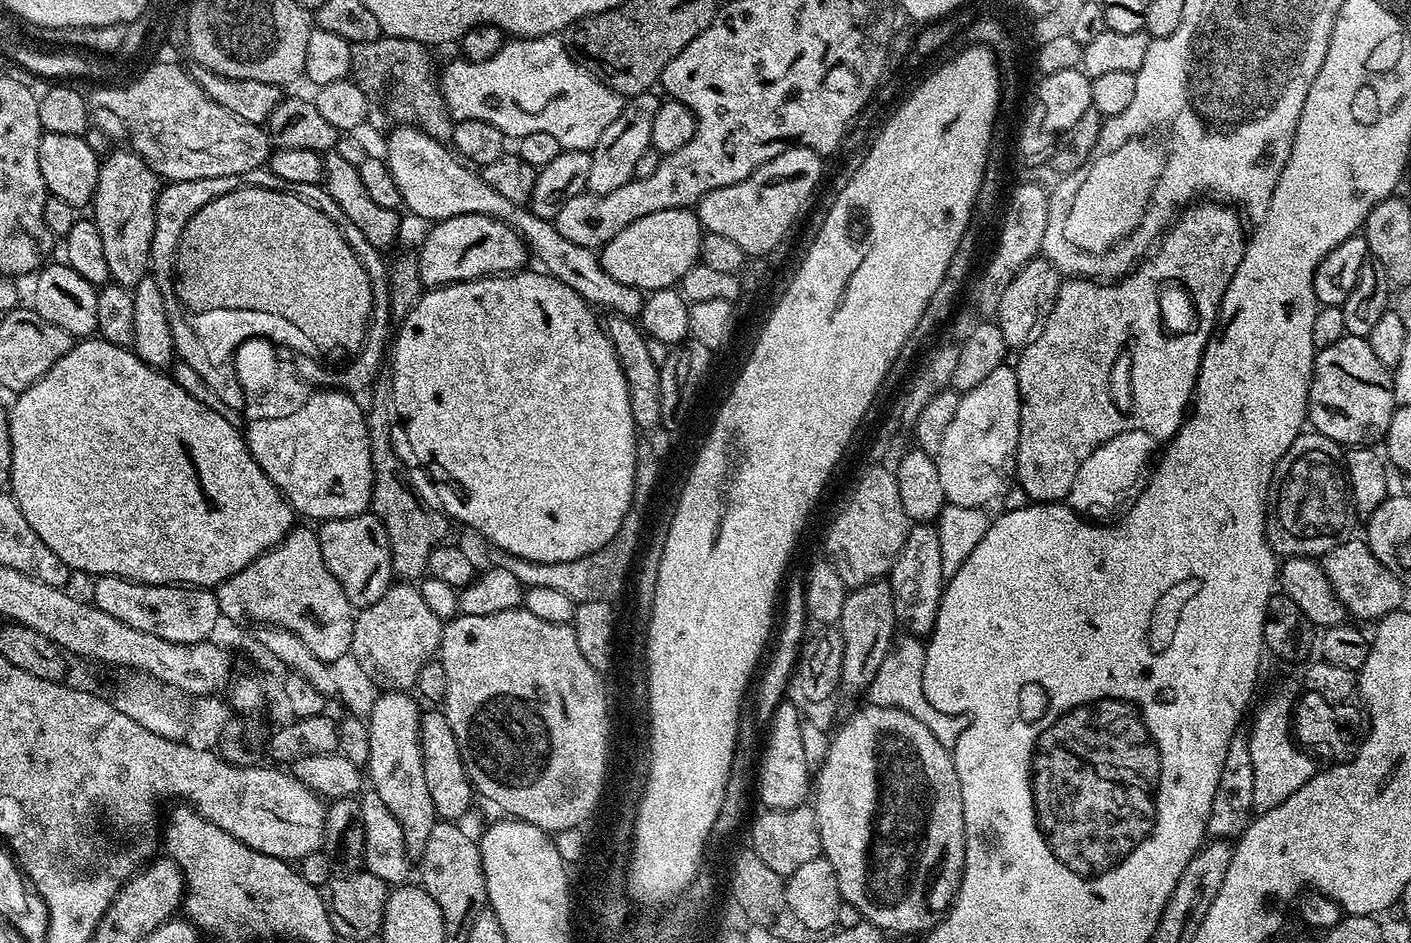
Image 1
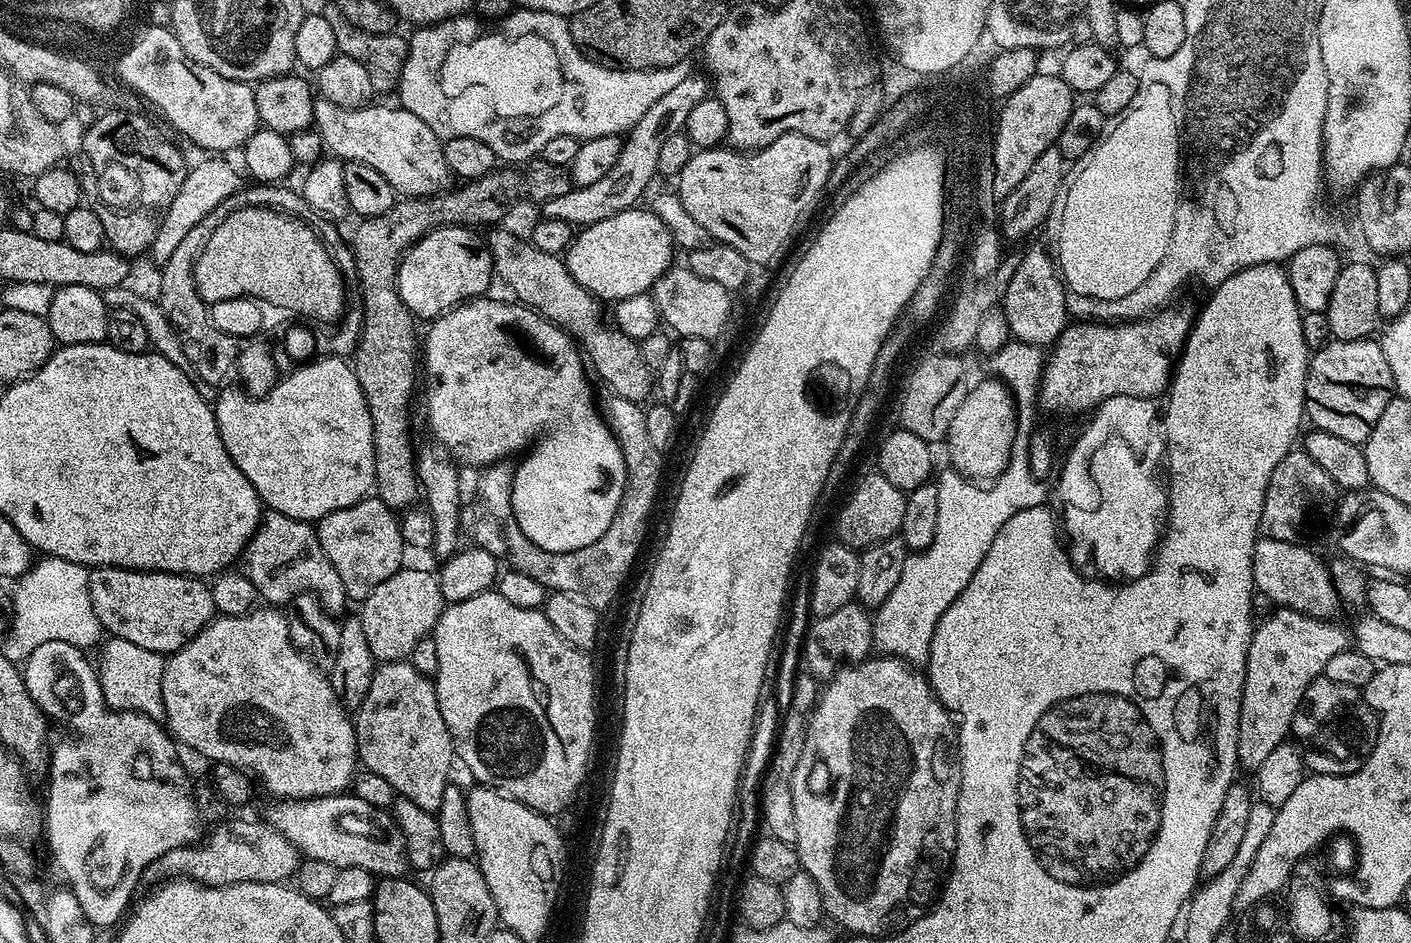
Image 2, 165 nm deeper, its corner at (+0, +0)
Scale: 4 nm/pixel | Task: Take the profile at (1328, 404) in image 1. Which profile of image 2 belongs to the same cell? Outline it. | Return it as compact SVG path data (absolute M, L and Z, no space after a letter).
M1375 339L1332 340L1324 348L1311 353L1304 387L1304 411L1319 431L1338 434L1338 438L1346 438L1346 442L1363 445L1370 438L1370 430L1374 430L1378 418L1382 418L1382 410L1386 410L1388 403L1394 399L1395 391L1390 362L1386 362L1386 354Z

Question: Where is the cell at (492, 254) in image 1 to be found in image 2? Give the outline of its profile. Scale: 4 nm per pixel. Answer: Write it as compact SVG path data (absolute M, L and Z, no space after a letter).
M468 226L433 228L401 259L396 270L396 288L413 317L431 322L465 300L480 298L487 293L484 291L494 281L492 256L488 253L487 243L472 232L475 231Z

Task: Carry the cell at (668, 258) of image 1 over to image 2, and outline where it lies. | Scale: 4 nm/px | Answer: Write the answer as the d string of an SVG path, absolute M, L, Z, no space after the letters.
M647 207L627 208L614 218L587 225L581 232L566 253L568 272L601 301L615 302L648 292L656 279L673 267L672 232Z

